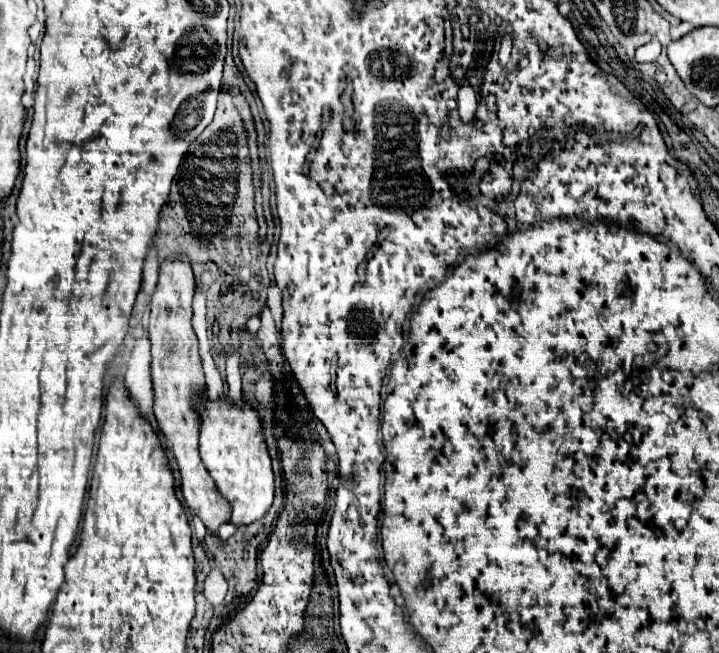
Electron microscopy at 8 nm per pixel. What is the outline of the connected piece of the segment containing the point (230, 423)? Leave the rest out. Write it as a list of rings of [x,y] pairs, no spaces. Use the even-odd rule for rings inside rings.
[[[208,399],[200,429],[200,457],[210,477],[214,479],[220,495],[230,503],[230,523],[234,527],[246,527],[262,519],[272,507],[274,497],[274,473],[270,455],[264,443],[260,417],[244,401],[216,401]]]

